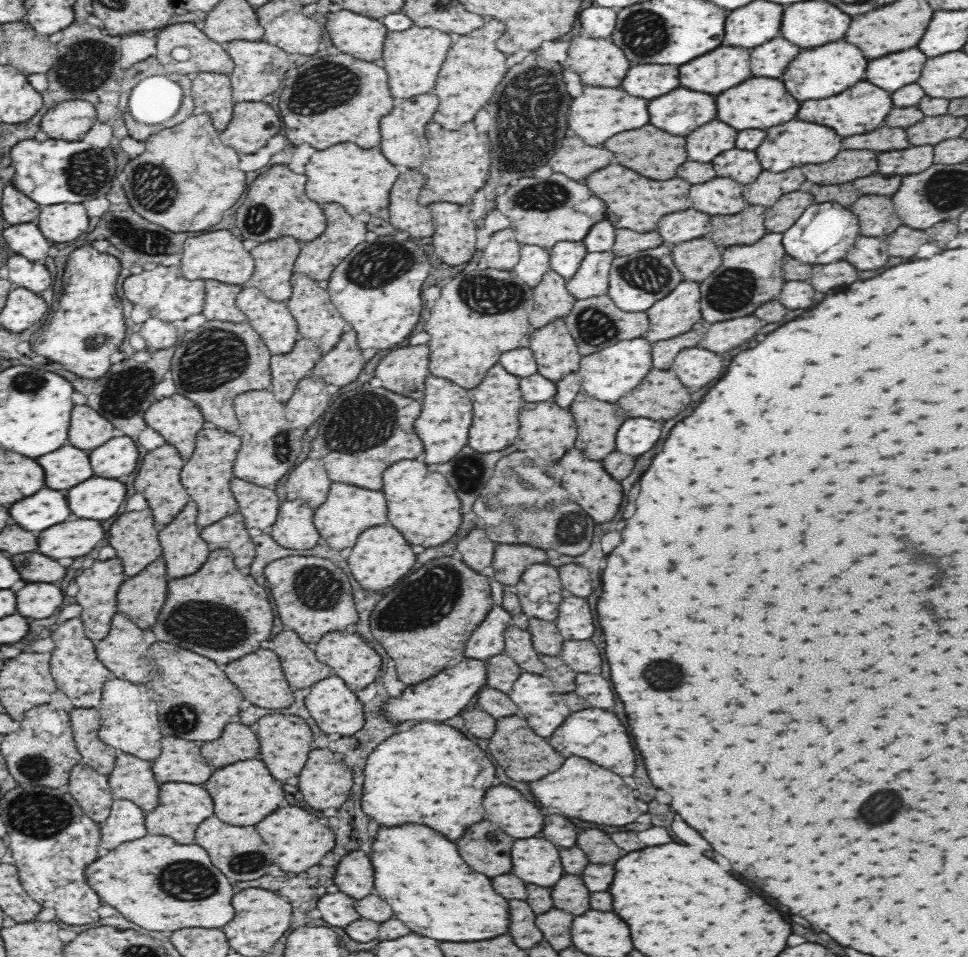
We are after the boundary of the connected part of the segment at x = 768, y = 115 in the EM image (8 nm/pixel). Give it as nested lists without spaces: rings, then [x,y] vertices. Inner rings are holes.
[[[750,78],[748,82],[742,82],[740,86],[734,86],[732,90],[716,96],[718,106],[718,120],[728,122],[728,126],[734,126],[736,130],[746,128],[772,128],[778,124],[784,124],[792,118],[796,118],[796,112],[800,104],[786,92],[784,84],[776,78]]]

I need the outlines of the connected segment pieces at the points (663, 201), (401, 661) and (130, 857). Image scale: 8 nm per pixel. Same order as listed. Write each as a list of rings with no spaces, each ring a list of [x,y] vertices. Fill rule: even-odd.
[[[610,164],[610,166],[590,174],[586,178],[586,184],[598,198],[602,198],[606,202],[606,206],[608,206],[606,218],[612,222],[614,228],[630,228],[636,232],[656,230],[656,224],[664,214],[692,208],[692,200],[688,198],[690,184],[682,178],[670,178],[670,180],[658,182],[658,180],[648,180],[624,166]]]
[[[456,550],[452,556],[426,562],[388,588],[372,612],[372,637],[396,662],[398,676],[406,686],[428,680],[448,668],[452,660],[462,661],[468,638],[493,609],[491,583],[490,578],[470,568]]]
[[[143,836],[143,837],[142,837],[142,838],[138,838],[138,840],[134,840],[134,841],[130,841],[130,842],[126,842],[126,844],[124,844],[124,846],[118,846],[118,848],[116,848],[116,850],[112,850],[112,852],[108,852],[108,854],[106,854],[106,856],[100,856],[100,858],[98,858],[98,860],[96,860],[96,862],[92,862],[92,866],[88,866],[88,884],[90,884],[90,887],[91,887],[91,888],[94,888],[94,890],[96,890],[96,892],[98,892],[98,896],[100,896],[100,898],[102,898],[102,900],[104,900],[104,902],[108,902],[108,904],[110,904],[110,906],[114,906],[114,908],[116,908],[116,910],[118,910],[118,912],[120,912],[120,914],[122,914],[122,916],[124,916],[124,918],[126,918],[126,920],[130,920],[130,922],[134,922],[134,924],[138,924],[138,926],[142,926],[142,928],[146,928],[146,930],[170,930],[170,932],[173,932],[173,931],[175,931],[175,930],[180,930],[180,929],[190,929],[190,928],[222,928],[222,926],[224,926],[224,924],[228,924],[228,922],[230,922],[230,920],[232,920],[232,918],[234,918],[234,908],[232,908],[232,906],[230,906],[230,902],[232,902],[232,896],[234,896],[234,892],[232,892],[232,886],[230,886],[230,882],[228,882],[228,878],[226,878],[226,876],[224,876],[224,874],[222,874],[222,872],[220,872],[220,870],[218,870],[218,868],[216,868],[216,866],[212,866],[212,862],[210,862],[210,858],[208,858],[208,854],[206,854],[206,850],[204,850],[204,848],[200,848],[200,846],[198,846],[198,844],[178,844],[178,842],[174,842],[174,840],[172,840],[172,838],[164,838],[164,836]],[[208,890],[212,890],[212,894],[210,894],[210,896],[206,896],[206,898],[196,898],[196,900],[186,900],[186,898],[184,898],[184,896],[186,896],[186,894],[188,894],[188,896],[192,896],[192,894],[208,894]]]

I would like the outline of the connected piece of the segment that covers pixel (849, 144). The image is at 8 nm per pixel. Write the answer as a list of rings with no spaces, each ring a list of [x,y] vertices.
[[[878,128],[870,134],[862,136],[852,136],[842,140],[842,148],[848,150],[878,150],[878,152],[888,152],[888,150],[904,150],[908,148],[906,132],[896,130],[896,128]]]

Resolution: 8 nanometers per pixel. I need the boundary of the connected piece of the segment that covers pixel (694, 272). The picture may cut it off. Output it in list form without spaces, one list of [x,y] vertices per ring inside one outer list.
[[[696,238],[672,248],[672,258],[684,281],[702,282],[722,262],[722,252],[708,238]]]

